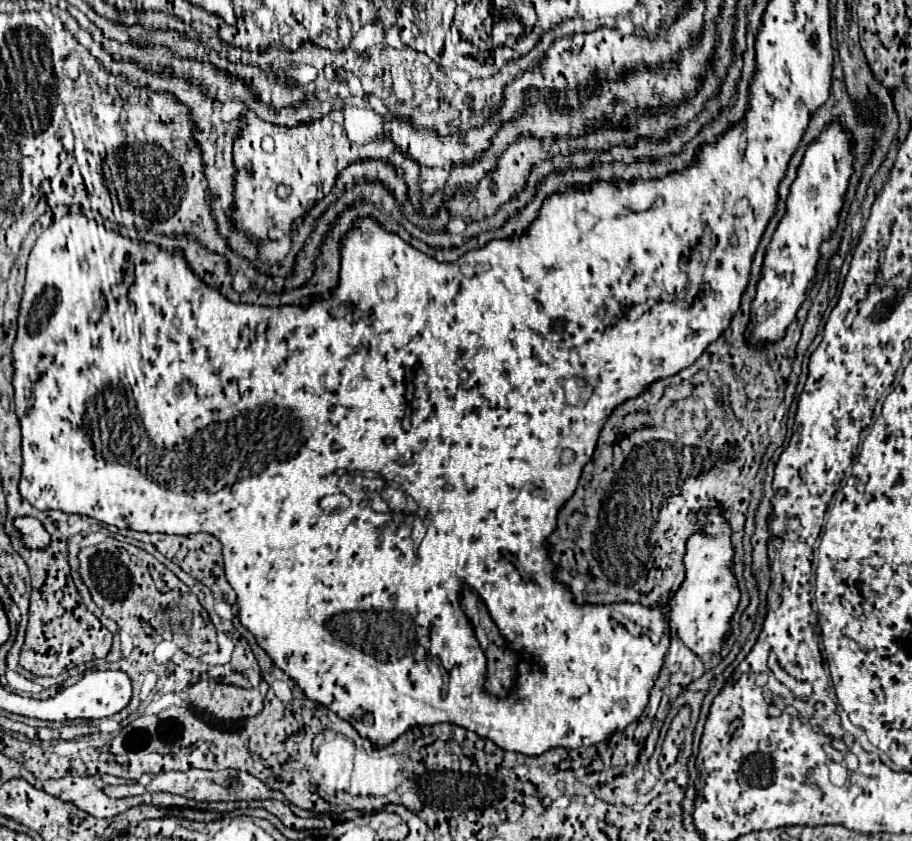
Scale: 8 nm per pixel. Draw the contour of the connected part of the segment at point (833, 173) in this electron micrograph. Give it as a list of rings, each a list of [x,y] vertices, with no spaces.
[[[834,123],[818,137],[816,143],[810,145],[798,169],[798,177],[790,187],[790,197],[786,203],[788,211],[780,221],[766,251],[762,279],[758,283],[756,301],[752,303],[750,343],[782,339],[786,327],[796,317],[796,311],[812,285],[818,261],[818,247],[826,237],[830,237],[838,223],[838,213],[842,209],[850,173],[850,135],[838,123]]]

